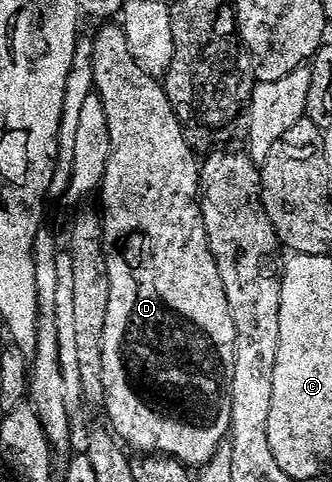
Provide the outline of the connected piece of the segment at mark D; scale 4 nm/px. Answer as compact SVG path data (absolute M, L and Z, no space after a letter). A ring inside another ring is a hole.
M106 21L103 23L106 24L104 24L98 32L93 32L92 35L94 40L94 48L92 49L92 73L94 74L94 91L102 99L102 104L104 105L104 117L108 117L108 137L110 138L108 165L102 174L102 185L100 188L100 196L102 195L102 207L100 206L100 214L102 216L102 248L106 254L106 264L108 265L108 310L107 316L104 319L104 341L102 342L102 380L104 381L105 395L104 410L106 410L107 417L110 418L110 424L108 424L109 430L113 432L127 448L135 447L135 449L138 450L138 453L169 455L171 459L178 459L181 463L187 465L201 465L207 463L207 461L218 452L220 444L227 438L230 430L230 382L232 381L232 365L234 364L234 358L236 357L236 325L232 325L232 309L228 309L228 297L224 297L224 281L220 281L220 269L216 269L216 261L210 252L210 242L206 240L206 230L202 224L202 212L199 204L196 202L196 196L200 191L200 163L196 158L196 152L186 144L186 138L182 132L180 121L176 117L176 113L172 109L172 105L166 96L165 86L163 86L155 76L144 73L144 69L140 69L140 65L136 65L132 53L128 53L128 41L124 37L121 26L114 21Z

